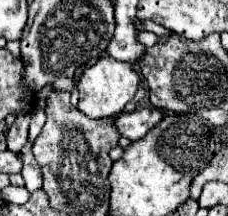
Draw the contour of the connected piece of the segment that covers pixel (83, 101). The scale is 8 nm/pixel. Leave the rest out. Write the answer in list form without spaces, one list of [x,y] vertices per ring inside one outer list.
[[[100,58],[94,66],[86,68],[80,82],[78,82],[78,110],[84,112],[88,118],[104,118],[104,116],[118,116],[124,106],[134,98],[136,86],[140,82],[138,72],[128,62],[118,62],[112,58]]]

